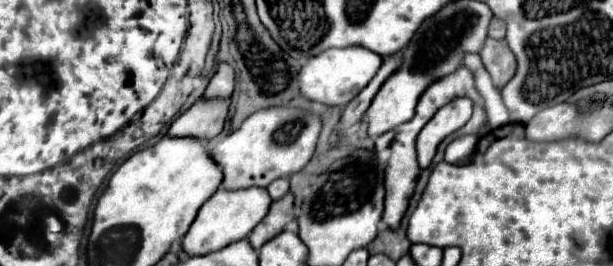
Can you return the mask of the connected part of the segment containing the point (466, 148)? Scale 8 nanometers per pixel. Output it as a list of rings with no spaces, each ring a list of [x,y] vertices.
[[[464,135],[458,137],[457,140],[453,140],[447,146],[447,150],[445,150],[445,160],[455,164],[457,160],[461,160],[461,158],[472,154],[477,146],[478,140],[479,138],[476,135]]]

